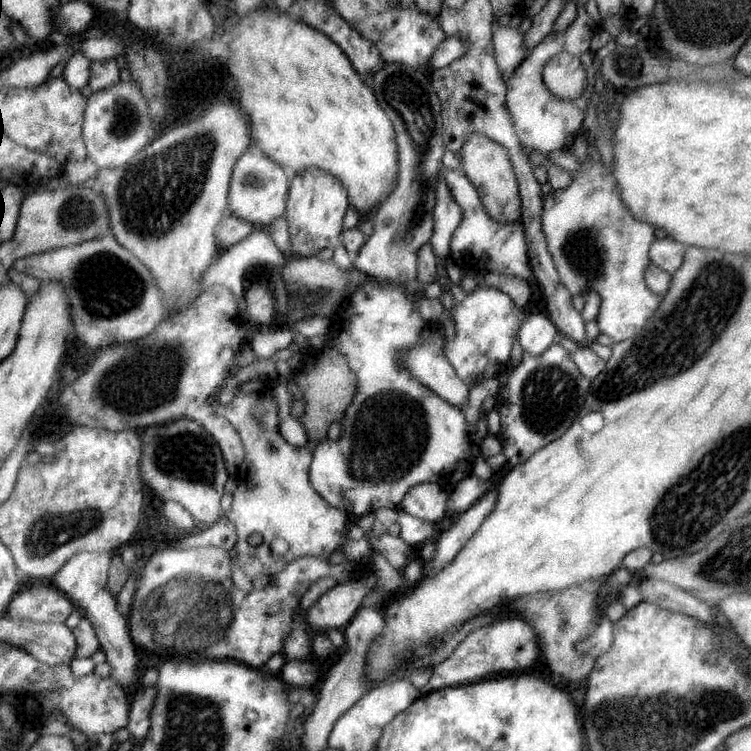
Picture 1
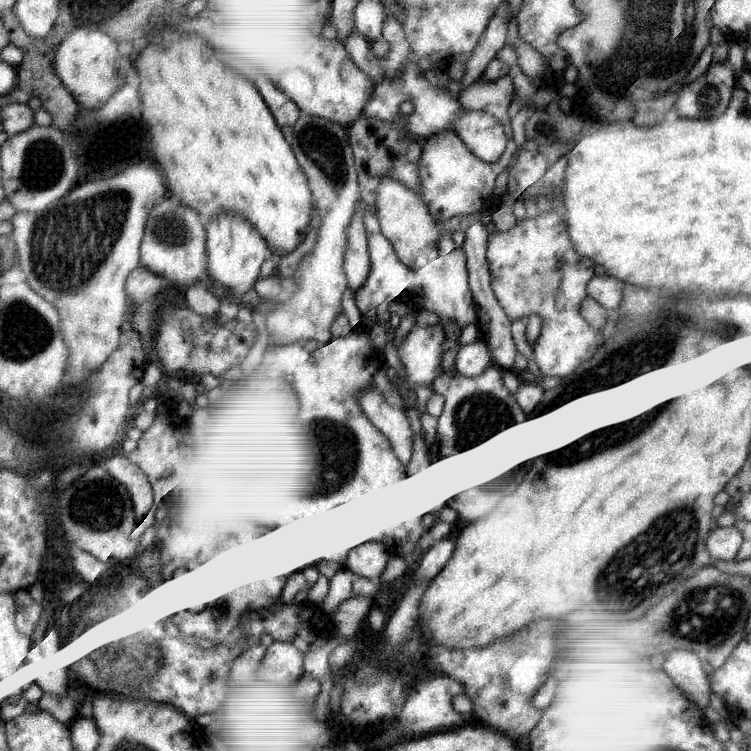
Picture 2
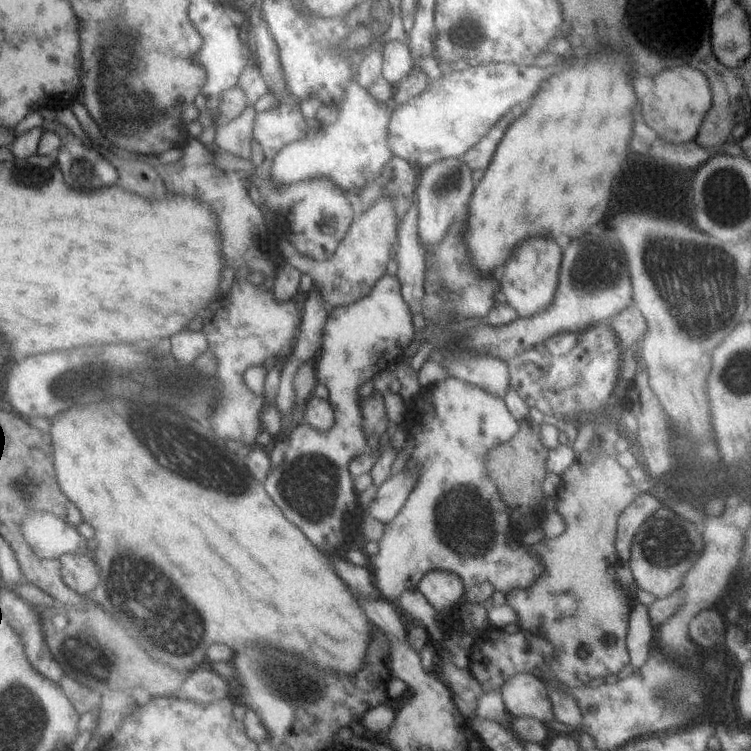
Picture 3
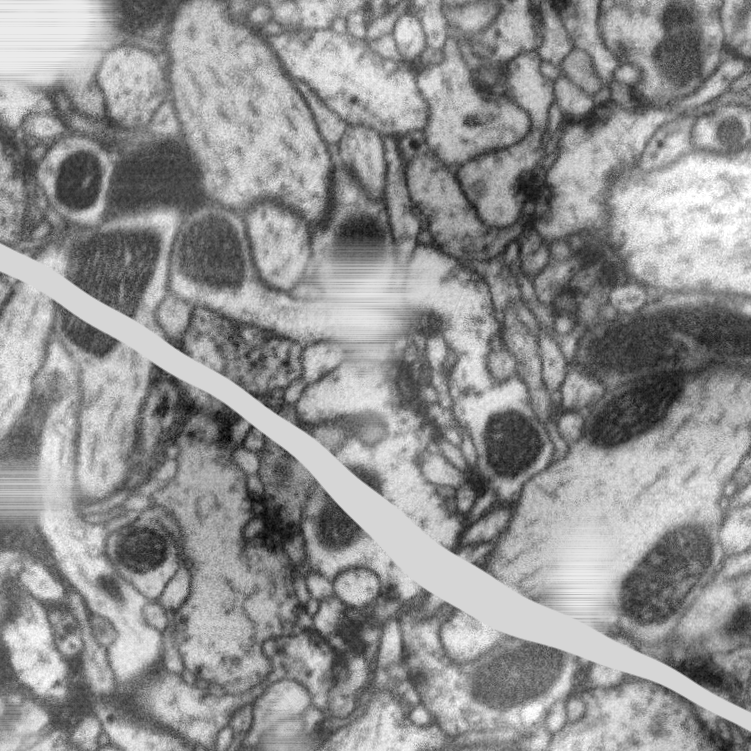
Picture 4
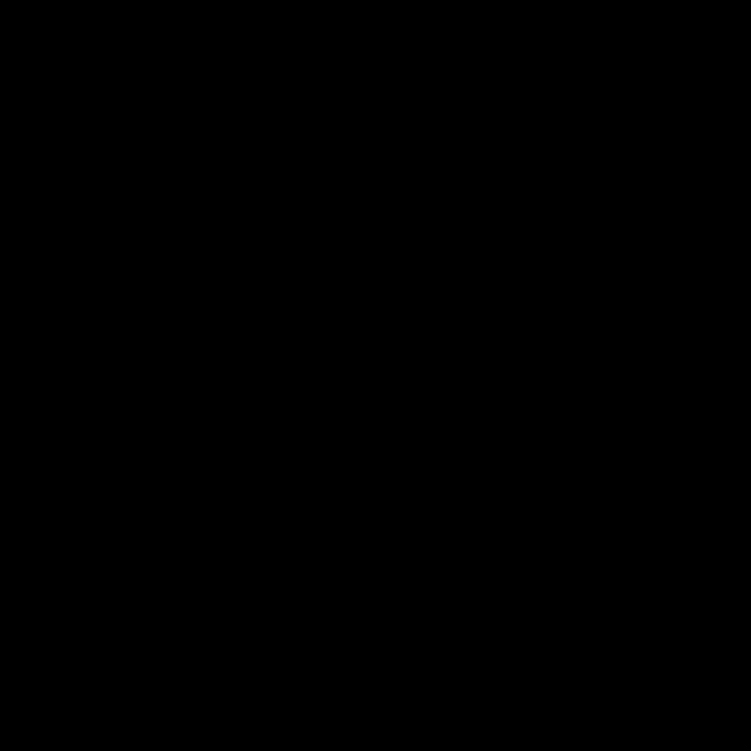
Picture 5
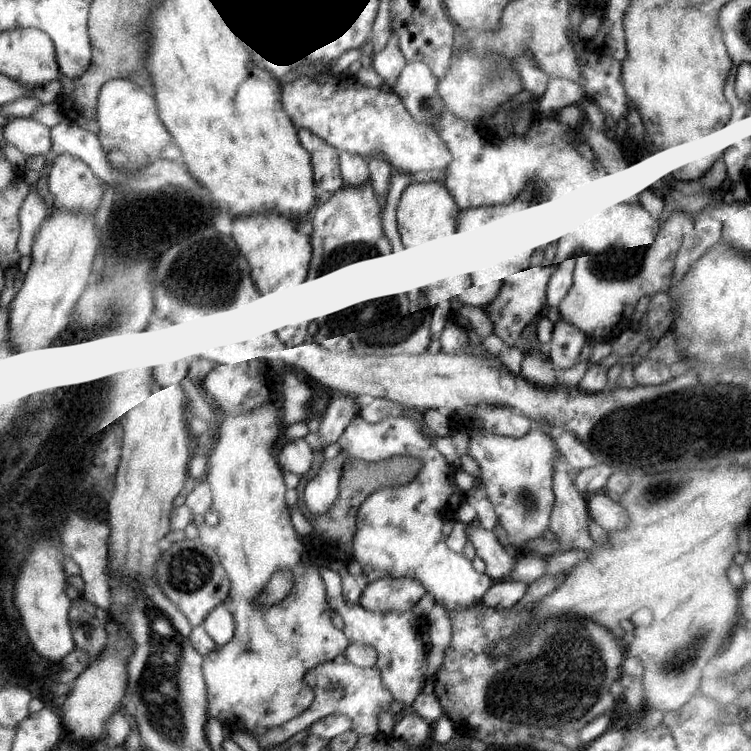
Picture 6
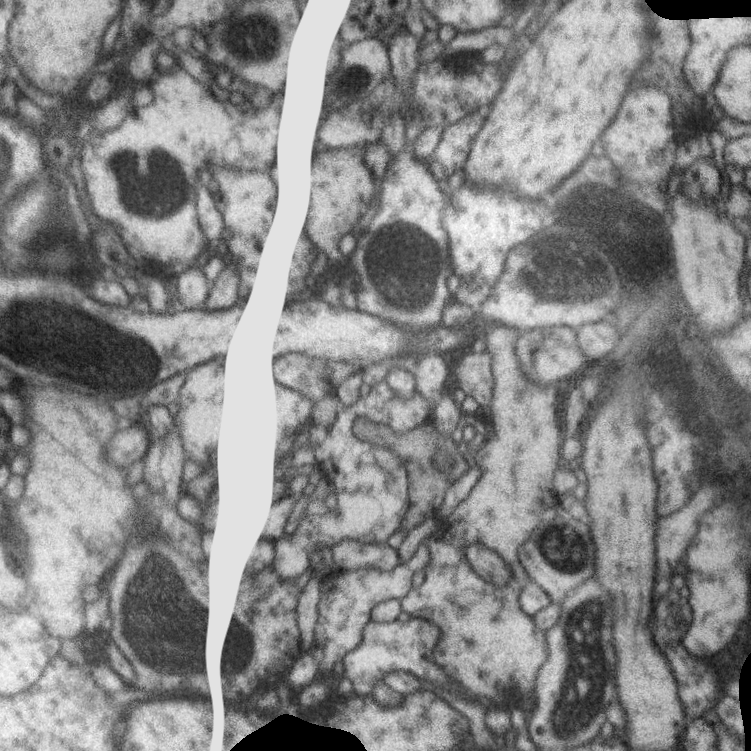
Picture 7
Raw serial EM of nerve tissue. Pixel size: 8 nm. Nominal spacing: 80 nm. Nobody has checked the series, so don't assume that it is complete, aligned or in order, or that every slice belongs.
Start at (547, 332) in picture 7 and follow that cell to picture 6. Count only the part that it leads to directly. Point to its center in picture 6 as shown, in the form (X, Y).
(241, 382)

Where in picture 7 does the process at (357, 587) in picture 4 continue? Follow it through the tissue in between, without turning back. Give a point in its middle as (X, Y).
(348, 555)

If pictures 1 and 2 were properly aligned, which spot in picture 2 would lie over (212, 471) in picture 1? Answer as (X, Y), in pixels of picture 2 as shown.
(119, 517)

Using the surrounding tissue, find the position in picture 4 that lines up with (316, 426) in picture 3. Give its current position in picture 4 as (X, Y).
(505, 384)

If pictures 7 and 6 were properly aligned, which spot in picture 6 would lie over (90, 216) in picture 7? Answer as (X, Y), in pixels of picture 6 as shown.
(672, 294)

